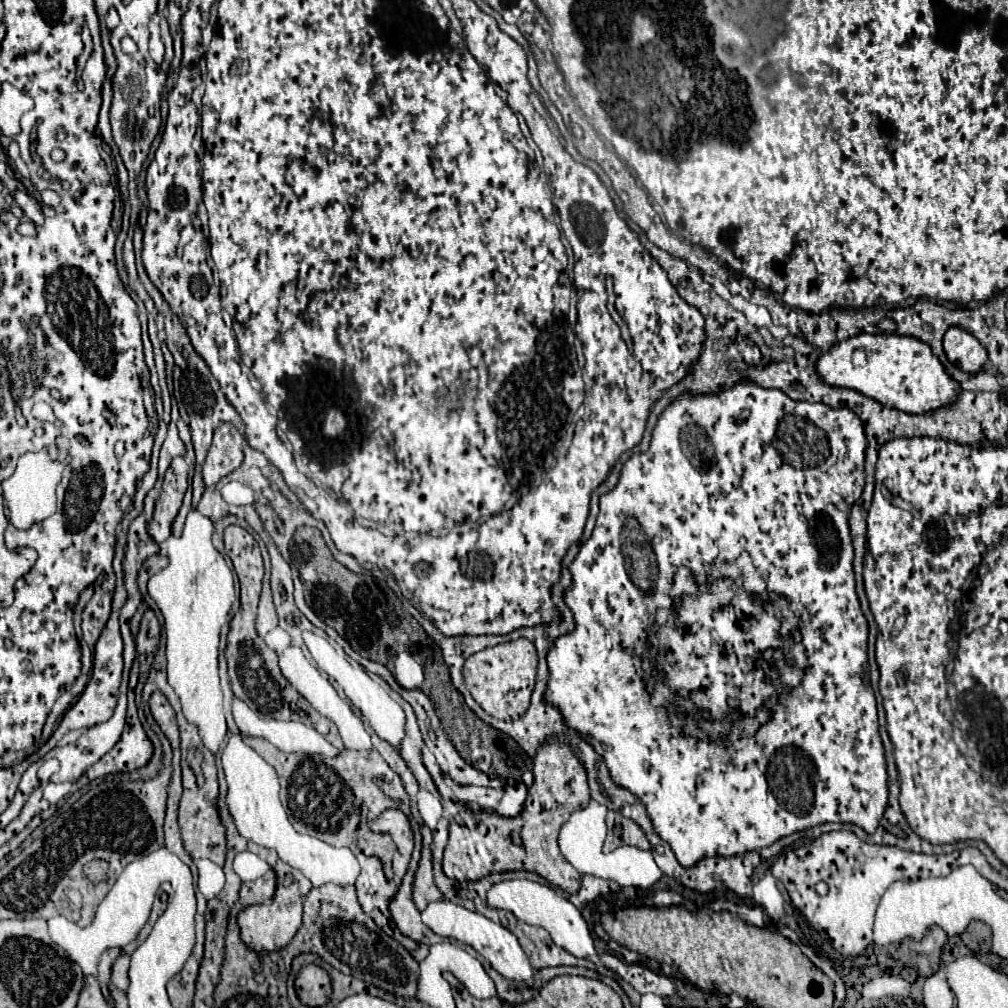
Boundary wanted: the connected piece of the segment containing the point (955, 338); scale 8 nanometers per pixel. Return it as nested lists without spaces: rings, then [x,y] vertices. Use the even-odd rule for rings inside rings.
[[[952,327],[944,335],[944,353],[950,363],[966,373],[976,373],[988,361],[986,349],[980,341],[960,327]]]

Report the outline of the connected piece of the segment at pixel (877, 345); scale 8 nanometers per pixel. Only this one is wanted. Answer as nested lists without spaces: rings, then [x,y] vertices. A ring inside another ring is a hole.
[[[862,333],[832,345],[830,351],[816,359],[816,373],[826,385],[854,389],[886,407],[896,407],[904,413],[928,413],[928,409],[936,409],[936,405],[944,405],[944,401],[952,401],[952,393],[960,389],[960,385],[952,385],[952,377],[944,373],[942,363],[928,345],[916,341],[914,337],[886,333]],[[856,349],[866,351],[868,363],[864,367],[854,367],[852,363]]]

